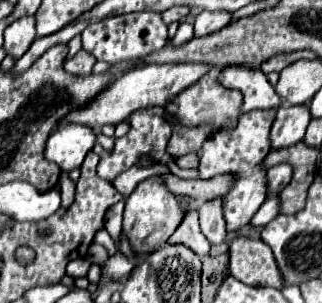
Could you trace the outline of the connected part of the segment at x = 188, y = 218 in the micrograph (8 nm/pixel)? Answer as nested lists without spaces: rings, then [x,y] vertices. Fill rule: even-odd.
[[[187,210],[187,214],[183,214],[183,220],[181,224],[177,226],[177,230],[171,234],[169,242],[179,242],[179,244],[185,244],[189,246],[191,250],[195,250],[195,254],[199,256],[205,256],[209,254],[209,248],[211,244],[207,242],[207,238],[201,234],[201,228],[199,228],[199,210]]]

